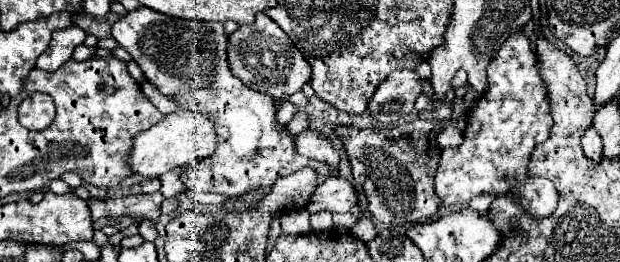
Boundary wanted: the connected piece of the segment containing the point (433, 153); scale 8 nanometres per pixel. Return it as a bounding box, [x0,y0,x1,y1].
[335,121,447,223]

